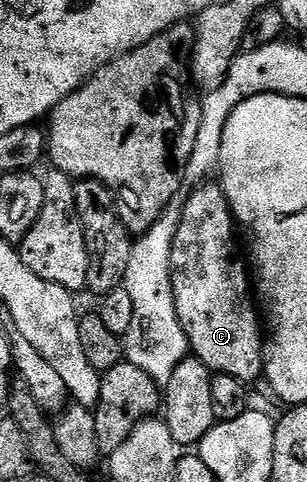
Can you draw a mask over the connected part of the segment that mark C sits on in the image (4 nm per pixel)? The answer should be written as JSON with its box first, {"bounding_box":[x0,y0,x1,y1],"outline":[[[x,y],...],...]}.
{"bounding_box":[172,184,266,384],"outline":[[[213,184],[213,186],[200,186],[192,194],[192,199],[189,200],[185,206],[182,206],[182,213],[180,215],[180,224],[178,232],[172,241],[172,291],[174,292],[174,304],[178,312],[178,320],[182,324],[182,328],[188,337],[188,344],[191,353],[199,358],[202,364],[206,364],[208,369],[216,374],[229,374],[238,380],[247,382],[249,384],[255,383],[254,380],[263,375],[264,372],[264,347],[266,345],[265,335],[260,335],[260,322],[262,323],[262,314],[258,309],[257,303],[254,301],[254,286],[250,281],[250,270],[244,262],[240,259],[240,254],[236,251],[236,234],[238,235],[238,223],[232,217],[232,209],[228,203],[228,198],[224,194],[223,186]]]}

